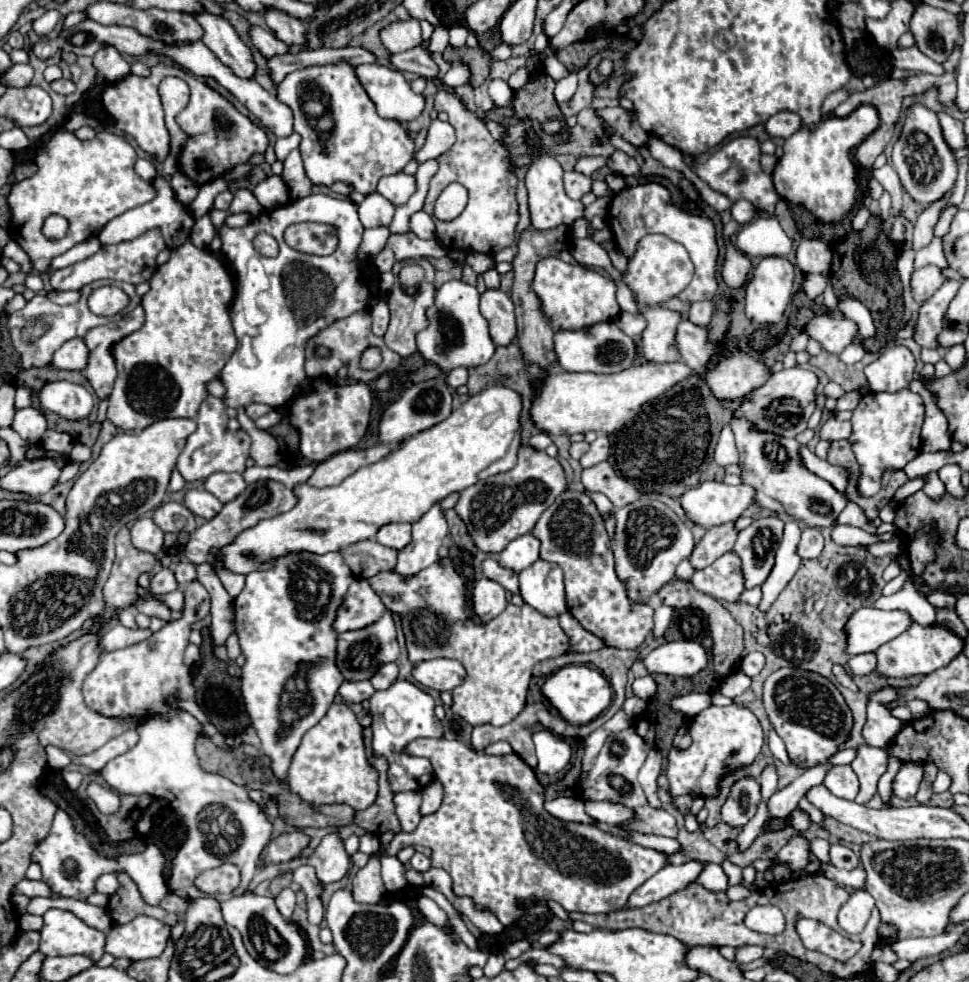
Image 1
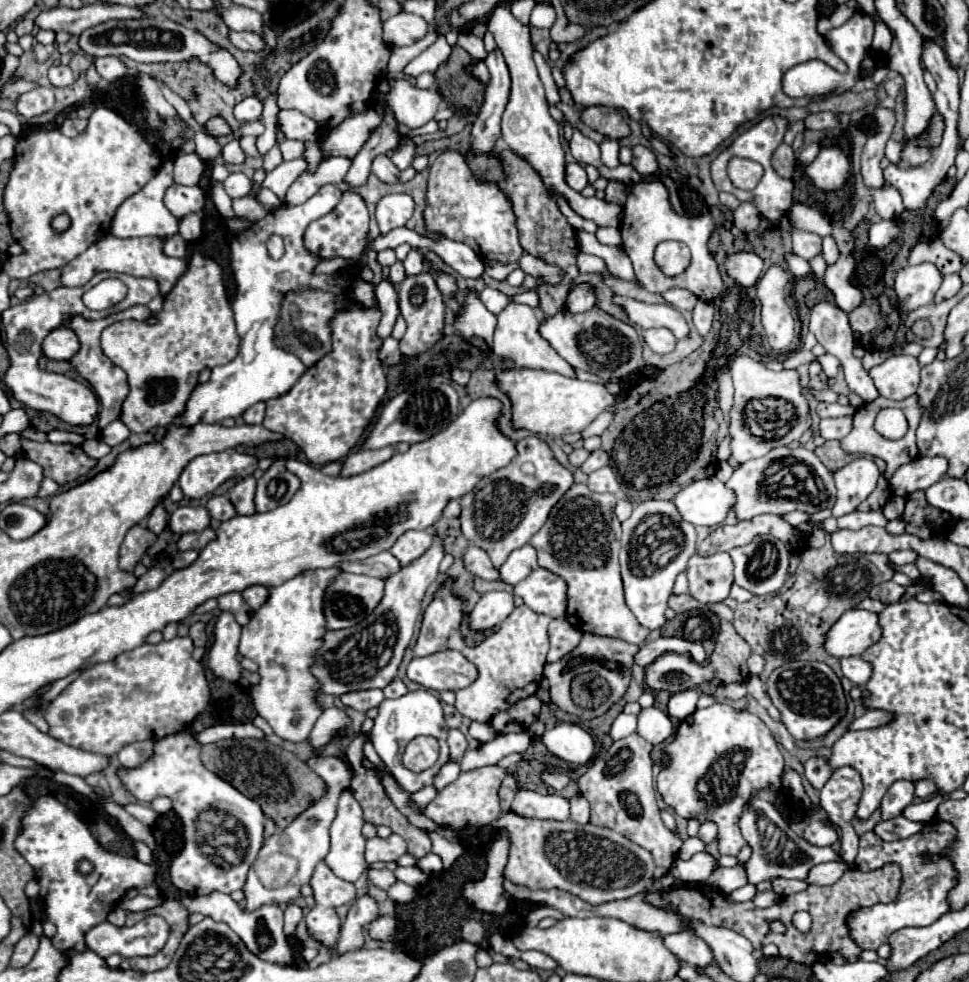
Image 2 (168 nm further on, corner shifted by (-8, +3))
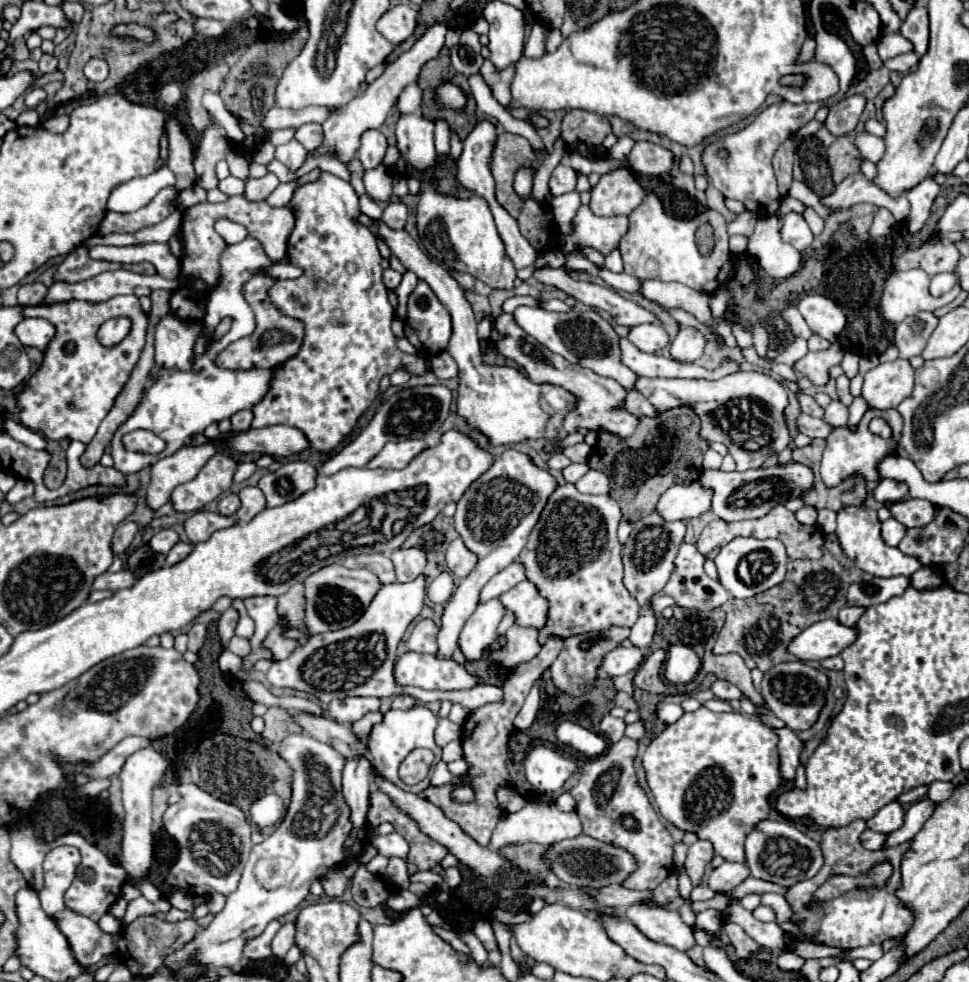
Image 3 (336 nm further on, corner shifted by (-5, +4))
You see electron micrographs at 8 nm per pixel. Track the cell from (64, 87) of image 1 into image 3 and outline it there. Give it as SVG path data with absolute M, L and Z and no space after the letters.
M42 54L42 58L40 58L38 64L40 64L40 72L42 74L52 74L52 72L58 70L58 60L52 54Z

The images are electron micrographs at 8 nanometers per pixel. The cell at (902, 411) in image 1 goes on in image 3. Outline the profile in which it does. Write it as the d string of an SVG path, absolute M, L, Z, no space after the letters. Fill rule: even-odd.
M868 410L862 418L862 424L858 426L858 432L850 432L846 426L836 428L828 438L826 438L826 450L822 456L822 466L820 466L820 476L824 480L826 486L838 486L844 478L854 476L854 474L862 474L868 482L868 486L874 486L880 476L878 470L874 468L874 464L878 464L878 460L882 460L888 454L894 454L896 442L898 442L898 432L902 430L902 416L898 416L896 410L886 410L886 412L878 412L878 410ZM872 418L882 418L886 420L886 424L892 428L892 438L884 440L880 436L874 436L868 428Z

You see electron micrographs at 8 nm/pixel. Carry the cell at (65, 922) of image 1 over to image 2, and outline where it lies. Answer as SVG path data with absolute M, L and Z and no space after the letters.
M39 797L25 815L25 829L15 841L17 851L35 869L41 885L41 901L45 917L57 927L53 947L59 951L87 951L85 933L107 919L117 901L131 887L149 887L155 883L157 865L143 863L137 857L123 857L105 851L85 823L55 797Z

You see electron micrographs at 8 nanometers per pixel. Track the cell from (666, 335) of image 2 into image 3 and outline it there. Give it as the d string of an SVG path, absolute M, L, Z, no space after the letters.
M638 324L630 328L628 340L642 352L660 352L664 346L668 346L668 334L662 326L658 324Z

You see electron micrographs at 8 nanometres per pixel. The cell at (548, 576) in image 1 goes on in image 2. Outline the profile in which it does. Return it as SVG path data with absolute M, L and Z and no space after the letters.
M535 569L529 577L515 585L513 595L521 597L535 613L563 617L567 605L567 585L549 569Z

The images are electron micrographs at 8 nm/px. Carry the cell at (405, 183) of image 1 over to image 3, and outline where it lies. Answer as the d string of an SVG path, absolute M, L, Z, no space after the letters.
M366 130L360 138L358 158L366 170L380 166L386 154L386 136L380 130Z

